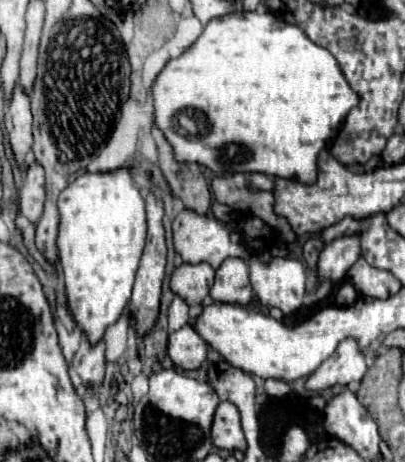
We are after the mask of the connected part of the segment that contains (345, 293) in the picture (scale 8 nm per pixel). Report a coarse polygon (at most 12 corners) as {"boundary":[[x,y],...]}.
{"boundary":[[343,281],[335,293],[341,307],[353,305],[357,291],[349,281]]}

